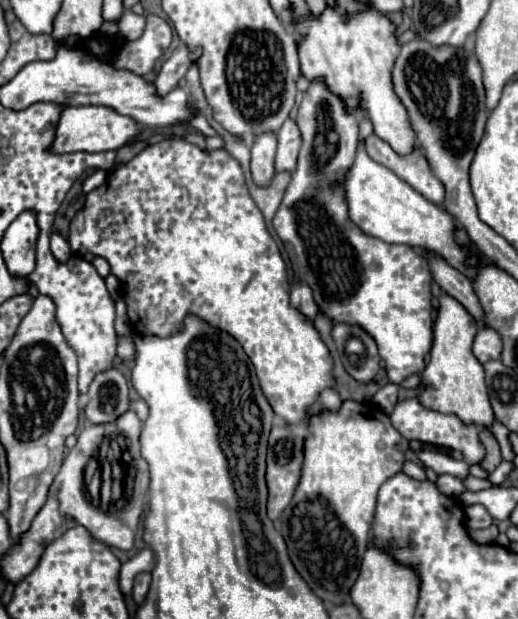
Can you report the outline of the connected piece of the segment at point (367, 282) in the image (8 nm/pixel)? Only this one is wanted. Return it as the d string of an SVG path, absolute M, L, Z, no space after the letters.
M310 81L310 87L304 91L304 99L298 107L298 127L302 131L302 151L298 157L298 167L292 173L292 181L282 199L282 205L274 217L274 229L282 239L286 253L296 269L294 277L304 279L318 303L318 309L324 311L334 323L360 325L368 331L378 345L378 353L384 359L384 369L388 381L400 385L406 377L424 371L424 357L432 347L432 293L430 293L430 269L422 255L418 255L408 245L390 245L376 237L362 233L350 219L348 207L344 201L344 191L338 181L350 169L358 143L358 117L336 97L324 81Z

